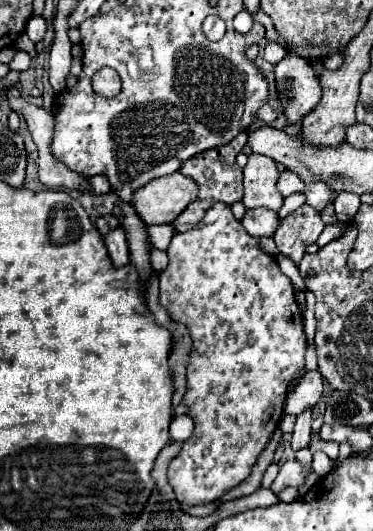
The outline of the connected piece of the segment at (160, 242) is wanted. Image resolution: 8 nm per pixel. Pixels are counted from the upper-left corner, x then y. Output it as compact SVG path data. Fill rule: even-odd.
M155 225L149 229L151 241L157 249L167 249L169 247L169 239L173 237L173 229L171 225Z

